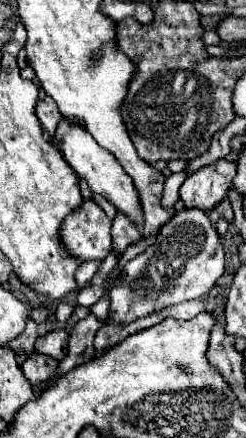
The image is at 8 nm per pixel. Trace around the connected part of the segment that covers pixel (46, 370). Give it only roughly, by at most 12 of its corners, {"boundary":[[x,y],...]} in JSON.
{"boundary":[[33,353],[21,369],[35,387],[55,377],[59,361]]}

